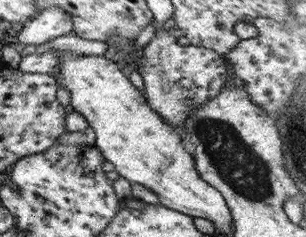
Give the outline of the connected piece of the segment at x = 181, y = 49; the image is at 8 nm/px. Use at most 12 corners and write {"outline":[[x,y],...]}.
{"outline":[[157,25],[137,72],[147,105],[184,136],[195,104],[219,93],[221,55],[177,45]]}

